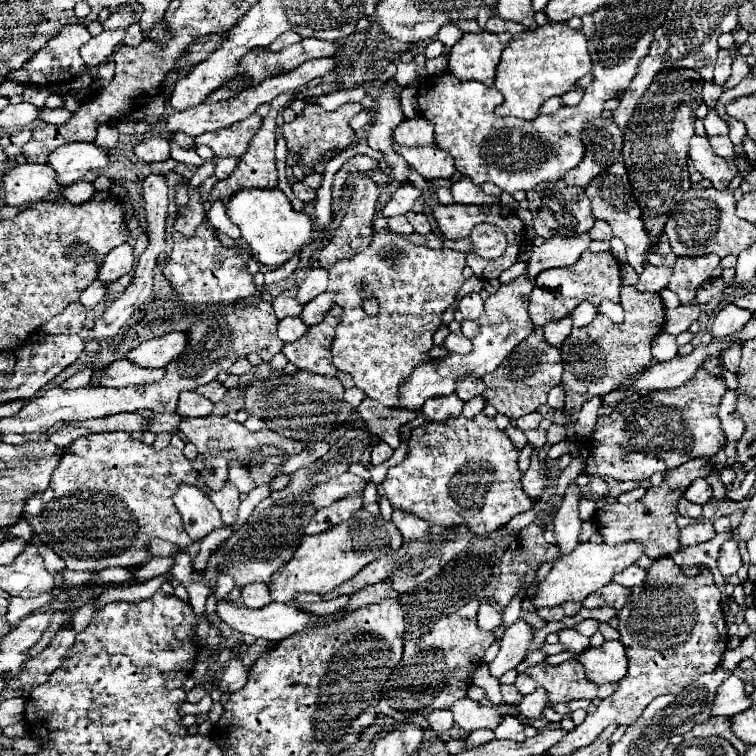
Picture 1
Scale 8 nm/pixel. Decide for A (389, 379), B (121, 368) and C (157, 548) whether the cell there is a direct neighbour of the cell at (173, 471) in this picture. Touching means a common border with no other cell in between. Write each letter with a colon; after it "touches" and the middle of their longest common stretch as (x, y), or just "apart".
A: apart
B: apart
C: touches (161, 539)

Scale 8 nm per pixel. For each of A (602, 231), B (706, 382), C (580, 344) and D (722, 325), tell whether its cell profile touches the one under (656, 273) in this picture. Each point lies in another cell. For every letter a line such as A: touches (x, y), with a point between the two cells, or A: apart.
A: apart
B: apart
C: touches (645, 291)
D: apart

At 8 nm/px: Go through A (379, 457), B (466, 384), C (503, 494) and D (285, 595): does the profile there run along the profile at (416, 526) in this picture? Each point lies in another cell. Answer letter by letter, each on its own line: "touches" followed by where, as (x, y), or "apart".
A: apart
B: apart
C: touches (412, 515)
D: touches (397, 528)

